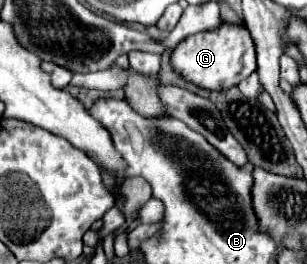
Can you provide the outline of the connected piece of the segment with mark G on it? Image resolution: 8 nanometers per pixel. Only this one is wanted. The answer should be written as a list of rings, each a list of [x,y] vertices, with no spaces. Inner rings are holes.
[[[222,23],[214,33],[196,33],[182,39],[172,49],[170,63],[180,77],[194,83],[196,87],[208,91],[224,91],[238,85],[256,69],[256,51],[248,29]]]

